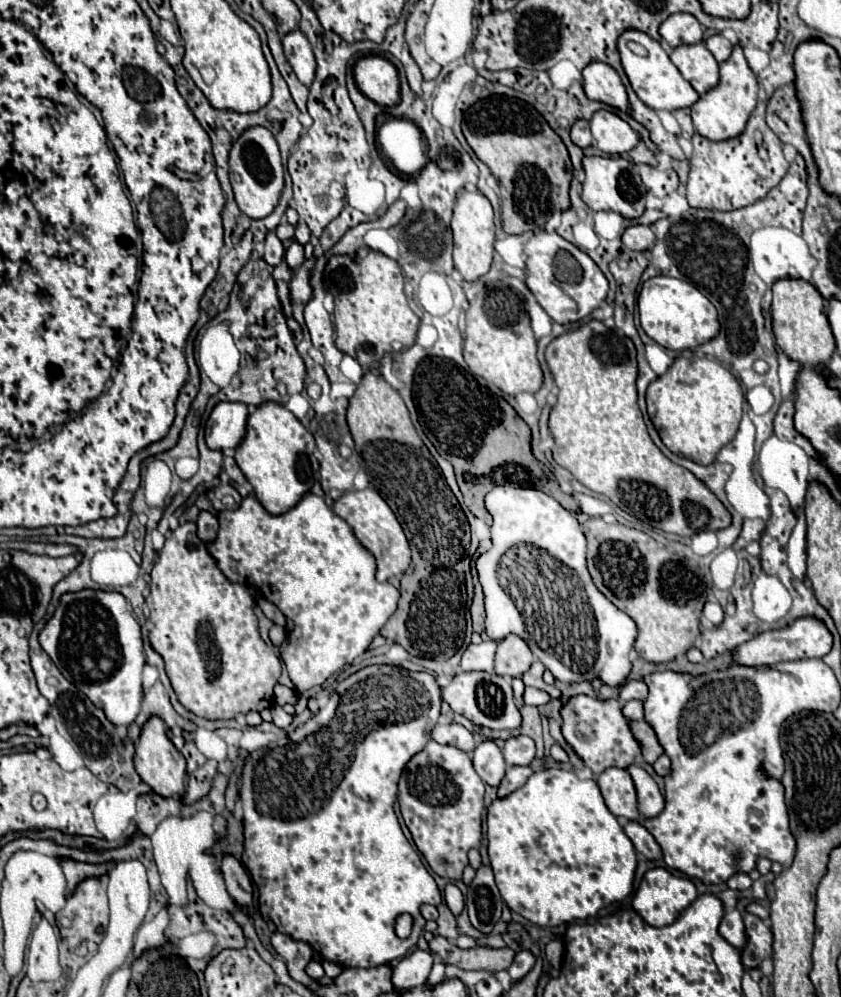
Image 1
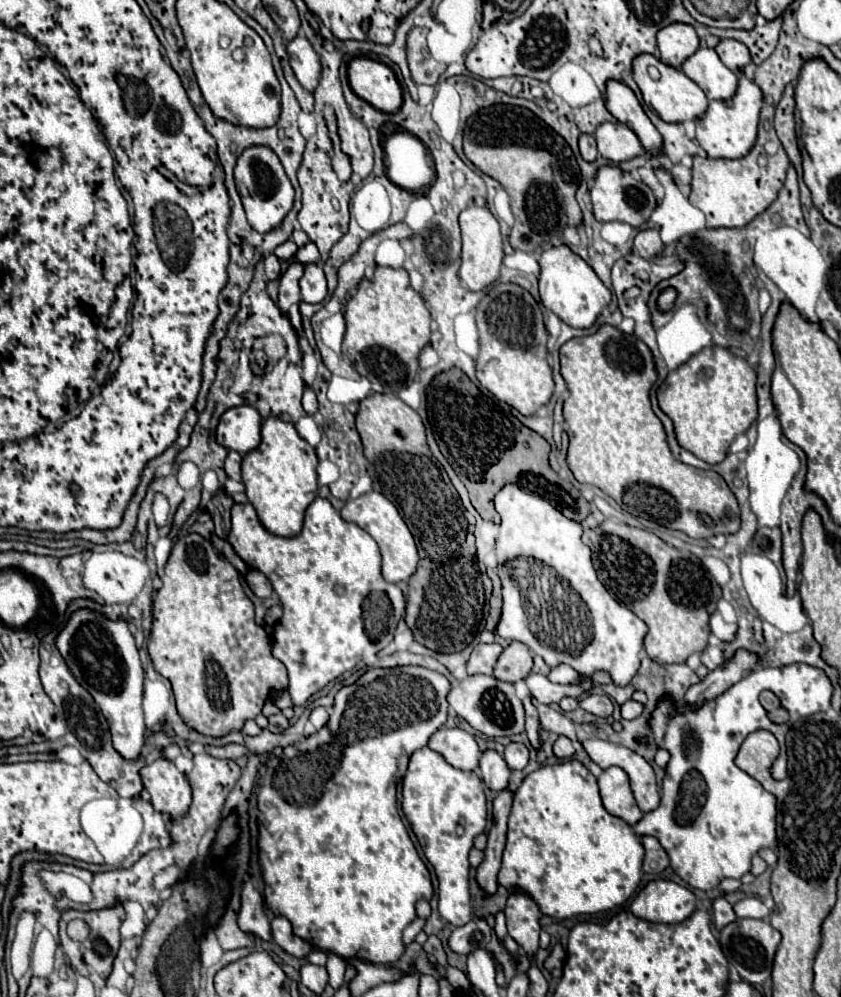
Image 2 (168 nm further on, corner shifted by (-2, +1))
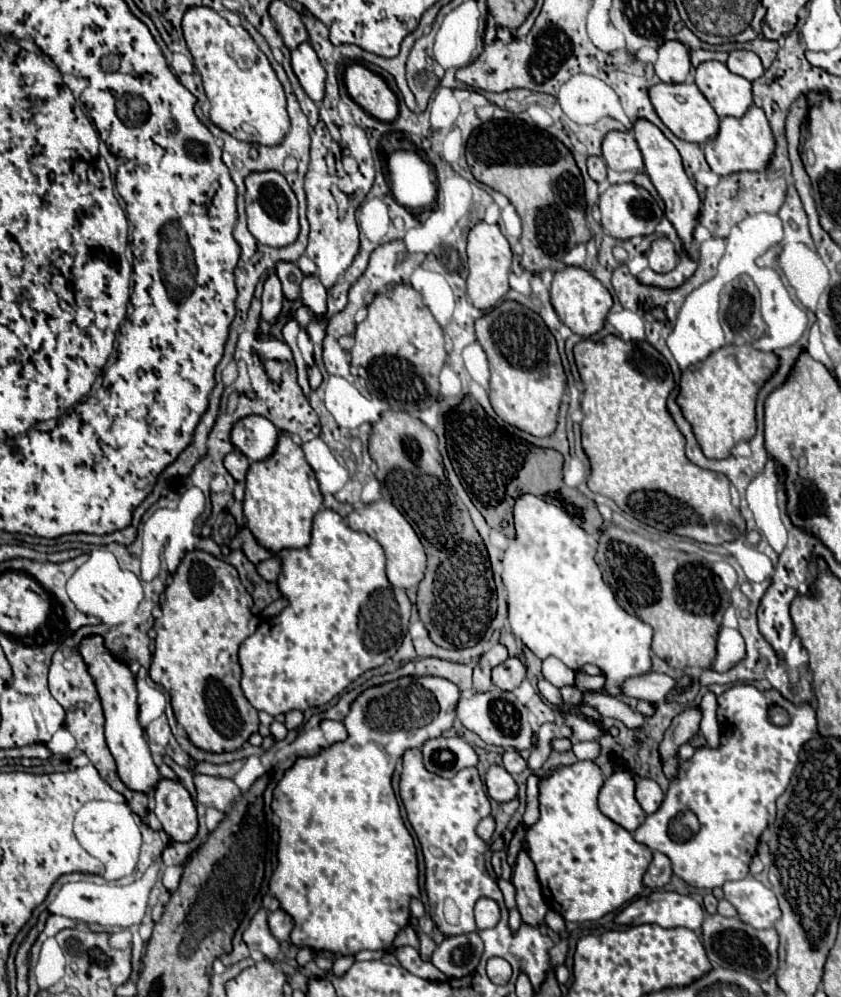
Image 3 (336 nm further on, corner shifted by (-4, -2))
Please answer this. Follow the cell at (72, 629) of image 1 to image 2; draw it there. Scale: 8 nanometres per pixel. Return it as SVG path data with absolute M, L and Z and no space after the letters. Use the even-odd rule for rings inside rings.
M77 610L67 626L57 636L57 648L65 662L69 664L73 676L79 680L79 684L95 698L99 704L105 720L109 722L109 732L113 738L113 748L125 758L125 760L137 760L141 756L141 748L145 744L145 722L143 722L143 710L141 710L141 698L143 698L143 680L145 672L141 668L139 650L135 646L135 638L127 626L125 620L107 620L103 614L91 612L91 610Z

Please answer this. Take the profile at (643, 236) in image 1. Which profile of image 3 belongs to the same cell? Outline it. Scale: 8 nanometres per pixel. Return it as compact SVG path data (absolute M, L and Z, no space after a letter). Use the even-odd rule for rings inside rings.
M667 237L655 239L647 251L647 261L649 267L657 273L667 273L677 265L677 253L673 243Z

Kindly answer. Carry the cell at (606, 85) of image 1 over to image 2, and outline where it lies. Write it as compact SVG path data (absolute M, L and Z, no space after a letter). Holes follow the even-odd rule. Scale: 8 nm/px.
M609 80L609 92L605 92L605 102L607 110L639 136L639 142L651 156L659 156L663 152L663 136L651 124L631 88L617 80Z

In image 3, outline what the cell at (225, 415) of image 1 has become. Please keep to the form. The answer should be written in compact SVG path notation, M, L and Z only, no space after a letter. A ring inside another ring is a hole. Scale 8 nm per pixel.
M247 415L239 419L231 429L231 443L249 461L267 459L273 453L279 431L269 419L261 415Z

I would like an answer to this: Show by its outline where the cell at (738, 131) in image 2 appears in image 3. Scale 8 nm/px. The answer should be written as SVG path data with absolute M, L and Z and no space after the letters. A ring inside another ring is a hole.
M751 105L747 113L741 119L735 117L723 117L719 121L719 133L715 139L707 139L701 149L705 153L705 159L709 167L717 175L729 175L735 171L763 171L773 155L775 139L771 133L771 127L767 123L767 117L761 107Z

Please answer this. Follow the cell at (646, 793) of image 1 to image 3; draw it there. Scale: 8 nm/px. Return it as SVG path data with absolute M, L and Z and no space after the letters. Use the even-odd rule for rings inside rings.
M633 773L633 779L635 779L635 797L641 805L641 809L649 815L649 813L655 813L663 801L663 791L661 787L651 781L651 779L645 779L641 775L635 775Z

